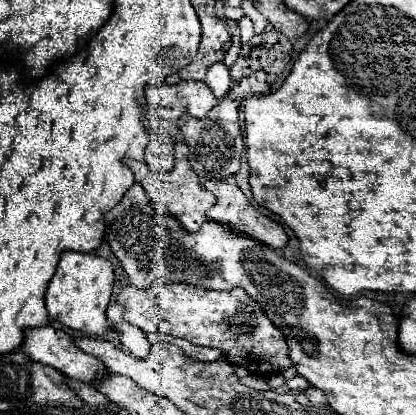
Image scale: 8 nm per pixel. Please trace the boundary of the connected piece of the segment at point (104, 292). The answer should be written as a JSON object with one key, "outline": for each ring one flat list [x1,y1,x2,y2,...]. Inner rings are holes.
{"outline":[[65,251,45,293,45,305,51,319,57,319,69,329,81,331,85,335,103,335,109,329,105,309,111,301,113,281,113,267,107,259,95,253]]}

